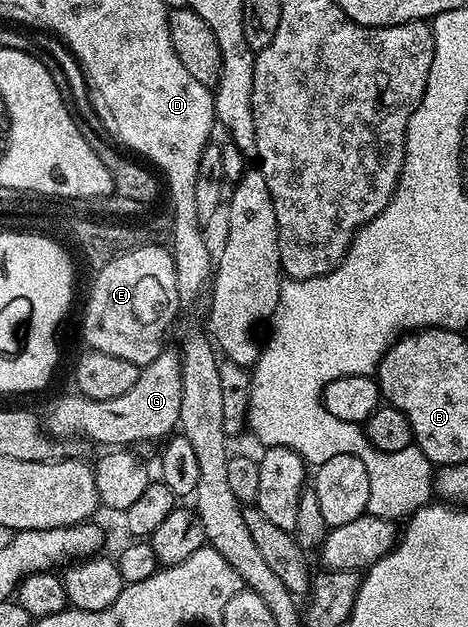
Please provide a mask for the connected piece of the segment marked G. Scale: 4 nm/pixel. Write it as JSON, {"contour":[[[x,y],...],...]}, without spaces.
{"contour":[[[163,351],[152,363],[141,366],[136,383],[116,399],[92,399],[81,395],[62,397],[44,417],[45,428],[59,439],[85,438],[102,447],[134,447],[137,441],[169,438],[180,419],[182,394],[182,358],[177,352]]]}

